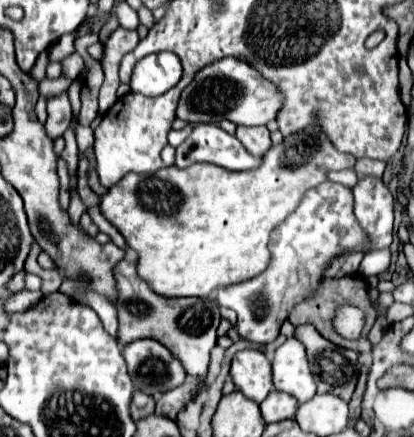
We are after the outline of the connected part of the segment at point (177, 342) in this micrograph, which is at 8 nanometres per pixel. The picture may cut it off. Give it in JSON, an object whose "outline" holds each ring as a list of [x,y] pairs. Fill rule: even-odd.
{"outline":[[[122,259],[114,267],[116,277],[116,309],[118,309],[118,341],[120,345],[128,345],[130,341],[148,337],[156,339],[164,347],[170,349],[170,353],[184,365],[186,373],[190,377],[200,379],[200,387],[194,391],[192,399],[198,399],[198,395],[206,393],[208,389],[208,363],[210,363],[210,351],[216,345],[216,329],[220,325],[220,309],[214,301],[206,301],[200,297],[180,297],[170,299],[154,293],[148,283],[138,275],[136,265]]]}

